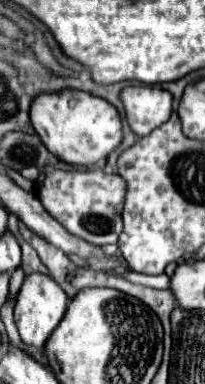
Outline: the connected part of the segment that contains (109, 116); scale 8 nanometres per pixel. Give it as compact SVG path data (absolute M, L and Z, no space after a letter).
M85 91L43 93L33 101L31 123L45 147L69 165L105 163L109 153L123 141L123 125L119 111L105 99Z

